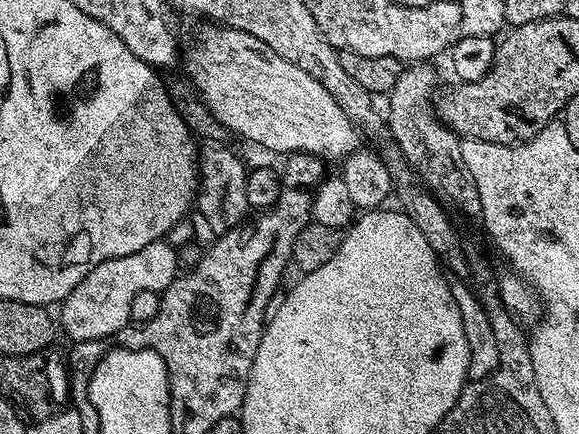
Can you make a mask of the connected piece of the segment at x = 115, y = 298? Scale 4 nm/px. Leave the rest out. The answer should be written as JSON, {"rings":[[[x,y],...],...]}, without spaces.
{"rings":[[[162,239],[147,243],[143,251],[99,263],[99,267],[95,267],[95,271],[91,271],[87,279],[83,279],[83,283],[79,283],[79,287],[75,287],[75,291],[71,291],[71,295],[67,295],[67,299],[61,302],[60,332],[62,329],[73,343],[116,338],[130,324],[129,312],[133,309],[133,300],[140,293],[160,295],[179,276],[177,256],[178,250]]]}

